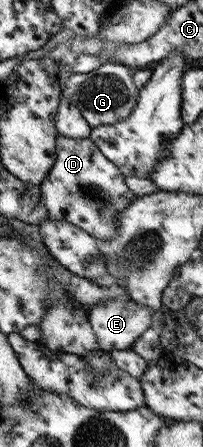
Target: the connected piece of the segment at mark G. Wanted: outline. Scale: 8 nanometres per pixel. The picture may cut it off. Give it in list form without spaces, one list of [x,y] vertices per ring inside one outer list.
[[[101,64],[96,70],[85,74],[71,75],[61,84],[62,98],[80,111],[84,121],[92,127],[112,125],[124,121],[134,109],[137,90],[133,86],[132,71],[120,64]]]

